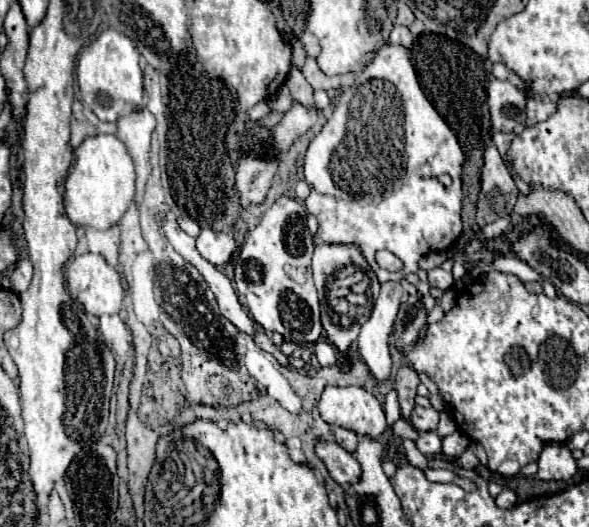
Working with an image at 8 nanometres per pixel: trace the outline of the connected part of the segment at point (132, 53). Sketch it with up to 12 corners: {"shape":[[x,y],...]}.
{"shape":[[103,30],[77,60],[81,102],[103,122],[143,108],[139,52]]}

